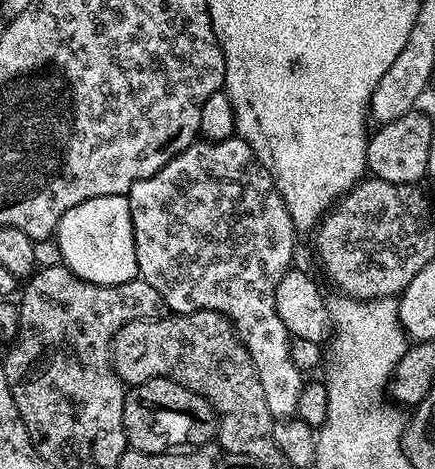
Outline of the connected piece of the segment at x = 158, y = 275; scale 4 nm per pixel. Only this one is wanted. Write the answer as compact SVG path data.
M240 138L225 139L224 141L195 141L188 149L184 149L168 165L164 165L150 179L136 181L128 192L130 200L130 212L132 213L132 229L136 241L136 265L140 278L148 281L156 293L166 303L167 308L175 315L187 315L197 311L215 311L220 313L233 325L234 331L240 337L240 341L248 349L252 365L256 365L256 373L260 377L260 385L264 385L264 401L268 401L268 409L275 420L289 419L297 416L298 402L300 401L300 389L304 382L304 371L293 364L290 356L292 336L290 330L280 321L280 313L276 313L276 285L280 285L280 277L284 277L286 271L291 270L294 259L294 235L296 228L272 177L264 169L264 165L252 153L252 149Z

